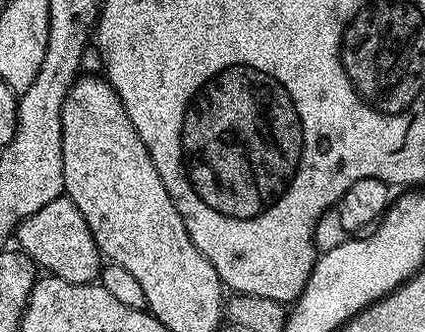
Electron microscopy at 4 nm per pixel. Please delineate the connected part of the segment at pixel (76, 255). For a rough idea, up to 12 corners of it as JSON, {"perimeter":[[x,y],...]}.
{"perimeter":[[65,194],[18,225],[43,273],[95,283],[104,257]]}

